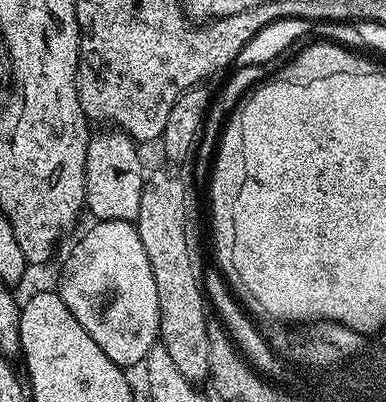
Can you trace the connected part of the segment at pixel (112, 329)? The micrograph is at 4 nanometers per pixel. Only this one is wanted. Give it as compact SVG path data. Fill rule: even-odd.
M101 220L92 223L92 228L71 248L71 257L63 264L57 291L60 298L69 306L73 318L85 326L89 338L105 350L114 364L142 365L149 350L159 340L159 303L157 302L157 282L153 282L153 270L139 231L129 220Z

